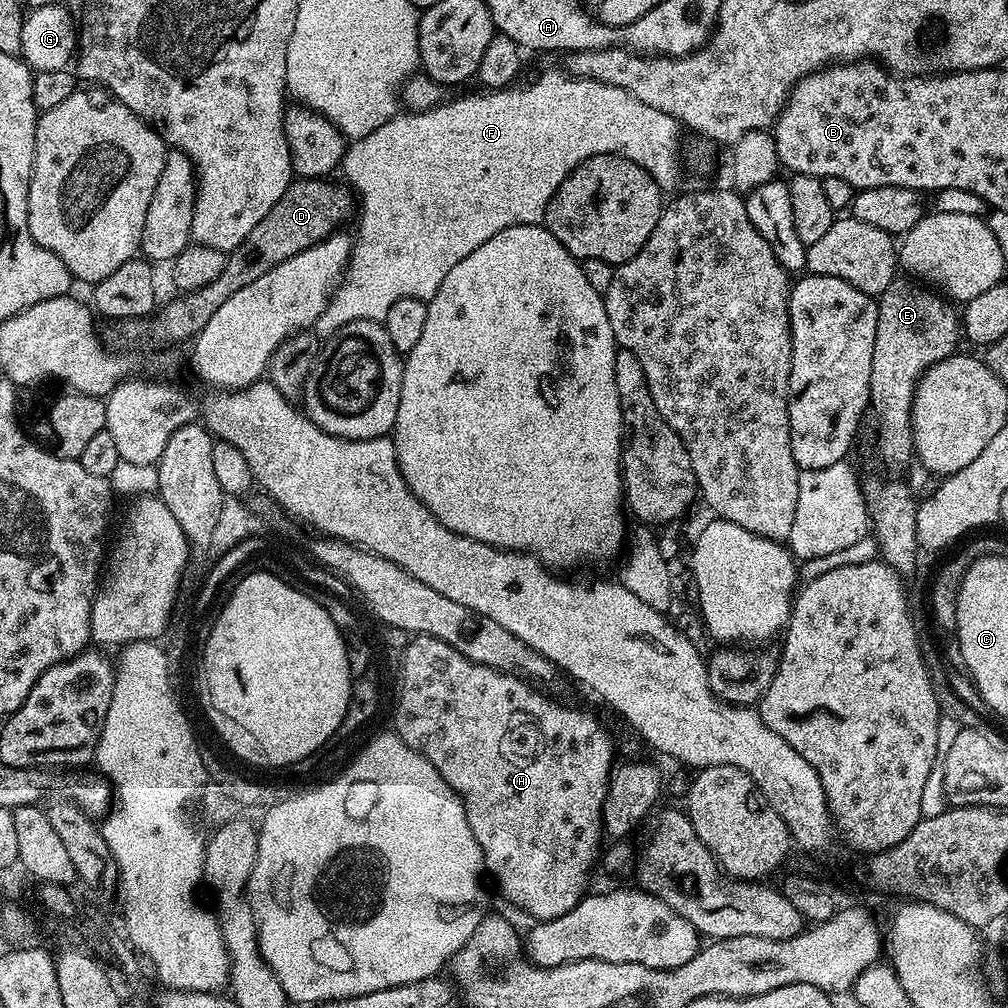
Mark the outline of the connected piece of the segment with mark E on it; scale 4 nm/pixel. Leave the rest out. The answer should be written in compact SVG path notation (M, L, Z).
M897 278L878 298L874 362L870 366L870 420L876 427L876 452L884 464L900 468L913 463L912 403L916 386L928 369L957 351L962 320L943 295L908 278Z

